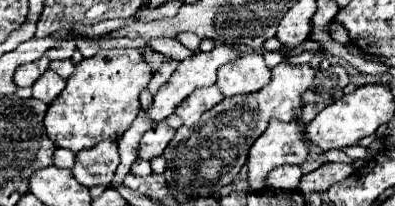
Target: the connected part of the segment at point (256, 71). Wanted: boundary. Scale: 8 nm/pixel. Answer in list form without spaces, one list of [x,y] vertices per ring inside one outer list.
[[[243,54],[241,60],[225,64],[217,72],[217,86],[221,88],[223,96],[235,94],[249,94],[261,90],[271,80],[271,72],[265,66],[263,54]]]

